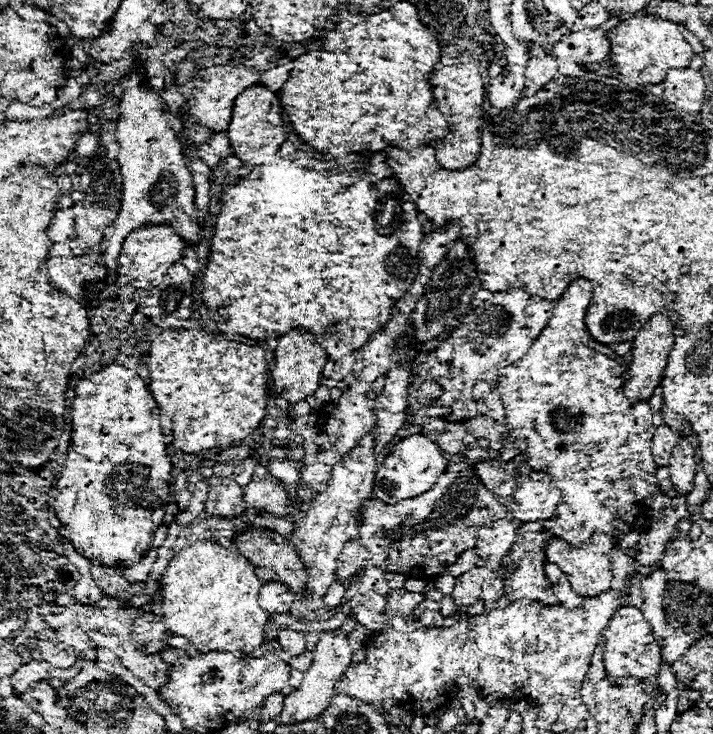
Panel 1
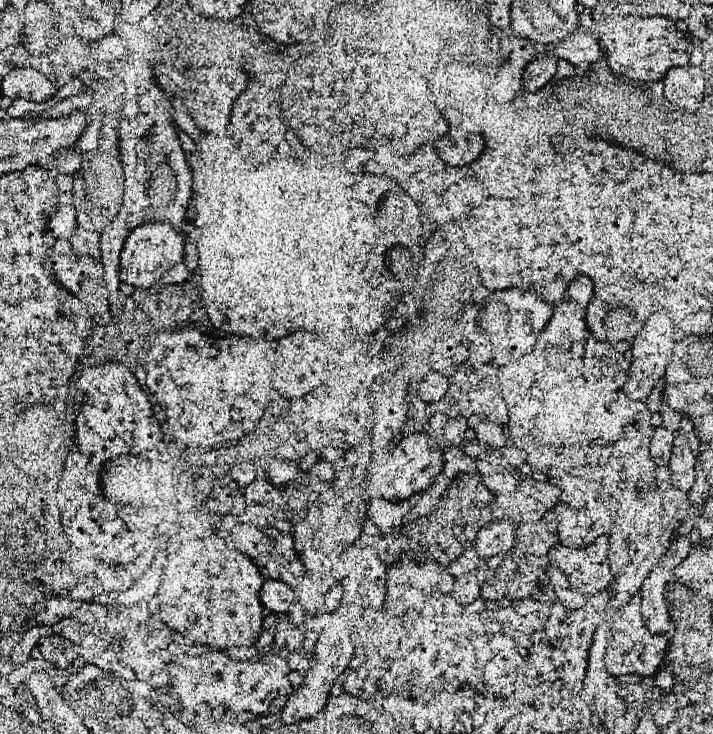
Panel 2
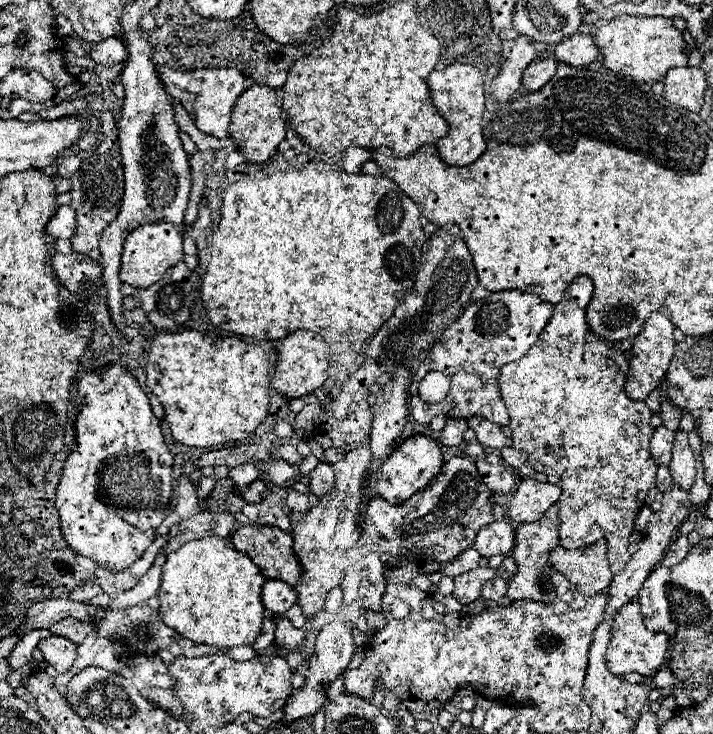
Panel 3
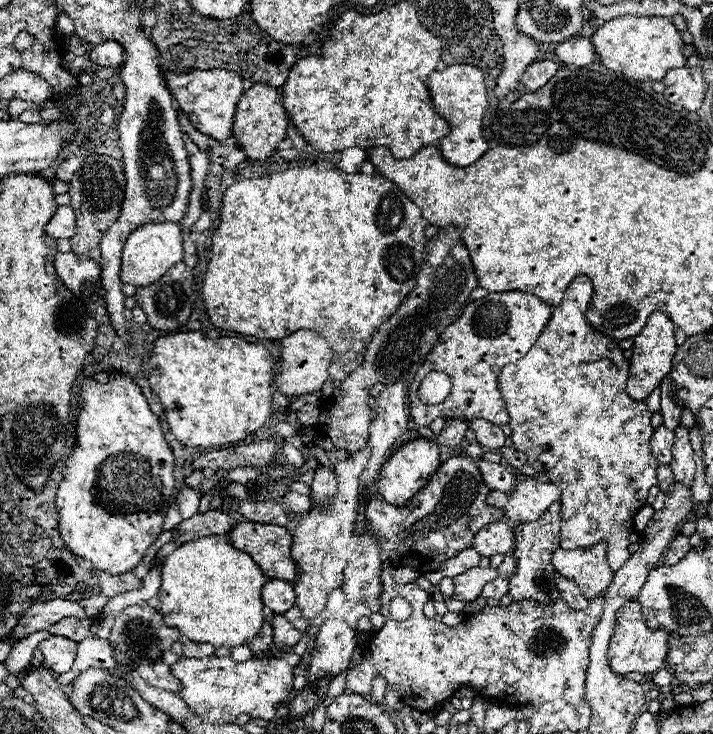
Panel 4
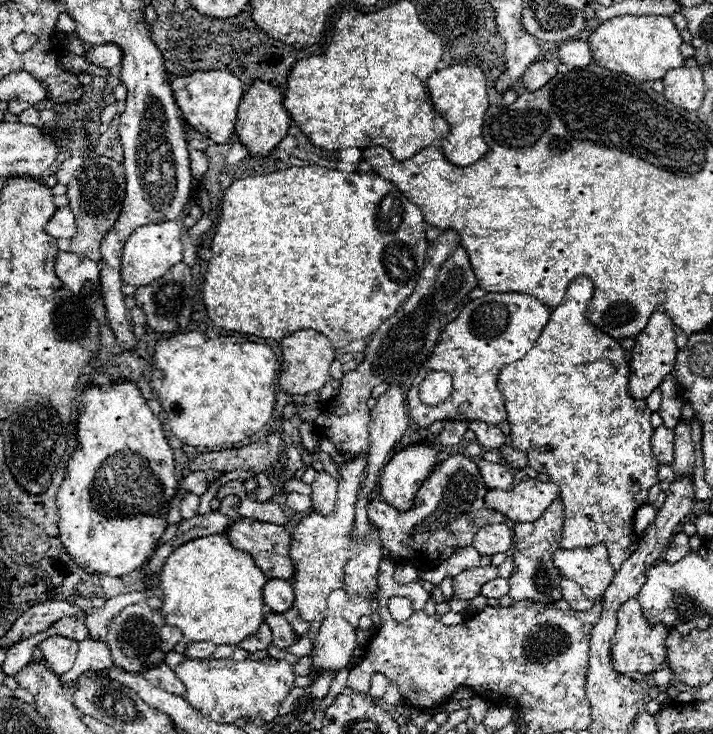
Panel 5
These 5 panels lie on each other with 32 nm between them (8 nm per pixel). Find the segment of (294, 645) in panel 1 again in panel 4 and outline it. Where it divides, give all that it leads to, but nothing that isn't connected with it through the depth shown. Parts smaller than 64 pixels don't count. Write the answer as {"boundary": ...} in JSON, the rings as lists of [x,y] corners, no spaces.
{"boundary":[[[276,614],[270,618],[270,624],[274,628],[274,644],[282,648],[292,648],[304,638],[304,632],[298,632],[282,614]]]}

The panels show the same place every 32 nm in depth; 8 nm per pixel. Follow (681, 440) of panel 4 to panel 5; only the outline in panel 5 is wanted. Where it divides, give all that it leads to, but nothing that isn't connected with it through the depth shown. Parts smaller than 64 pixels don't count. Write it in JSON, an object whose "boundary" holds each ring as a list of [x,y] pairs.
{"boundary":[[[678,422],[674,428],[674,472],[676,476],[692,476],[694,472],[694,446],[690,438],[690,426],[684,422]]]}

